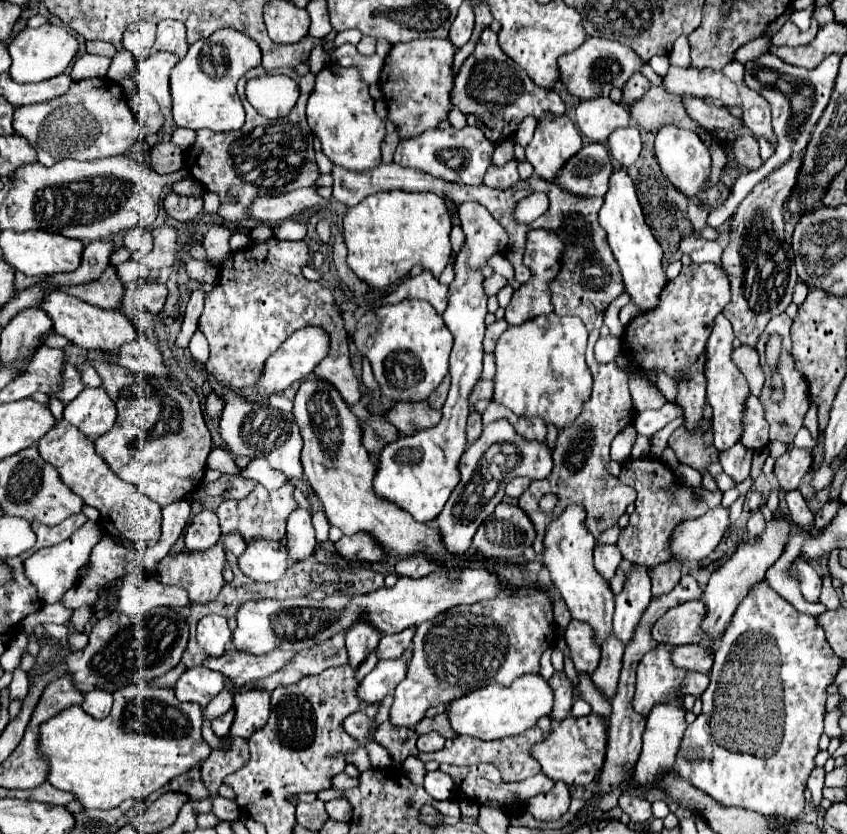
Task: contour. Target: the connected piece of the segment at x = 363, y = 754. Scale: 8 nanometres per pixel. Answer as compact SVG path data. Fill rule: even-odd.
M360 747L360 749L358 749L358 751L354 751L352 755L348 755L346 763L354 763L360 771L366 771L366 769L370 769L370 767L372 767L370 757L368 757L368 751L366 751L364 747Z

